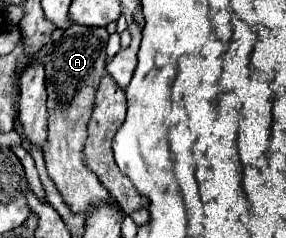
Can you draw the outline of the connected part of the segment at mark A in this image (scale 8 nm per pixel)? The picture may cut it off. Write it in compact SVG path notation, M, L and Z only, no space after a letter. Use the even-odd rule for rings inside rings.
M73 24L69 26L57 42L51 42L41 50L41 62L47 72L47 142L43 144L45 164L51 180L61 192L63 200L71 206L73 212L87 214L91 204L111 202L111 194L97 180L97 176L87 170L83 162L83 142L87 138L87 120L91 116L95 88L105 74L105 44L109 32L105 28L89 28Z

